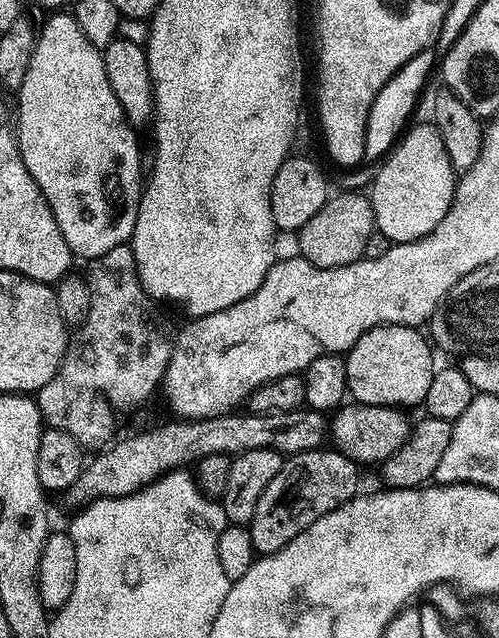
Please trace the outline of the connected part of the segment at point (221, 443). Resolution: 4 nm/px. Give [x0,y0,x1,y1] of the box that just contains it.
[65,408,329,504]

